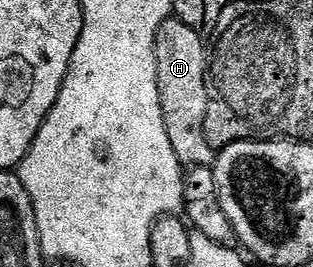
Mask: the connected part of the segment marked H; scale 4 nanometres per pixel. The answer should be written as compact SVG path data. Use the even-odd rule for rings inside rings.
M170 17L161 24L155 37L155 63L157 64L157 88L161 100L161 112L165 120L165 132L169 132L169 144L177 152L184 167L214 167L216 151L205 140L205 108L207 107L208 47L203 47L204 35L198 34L189 24L177 17Z

